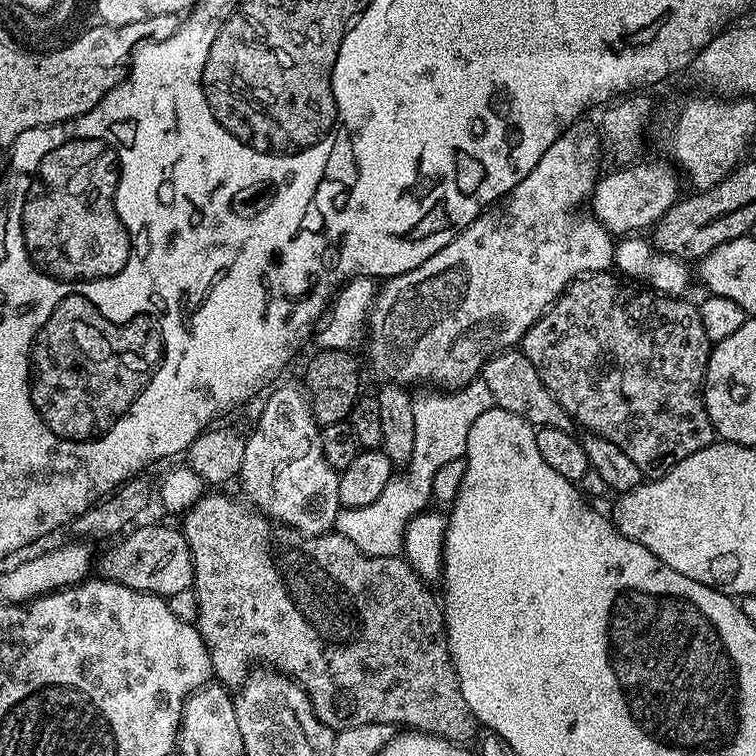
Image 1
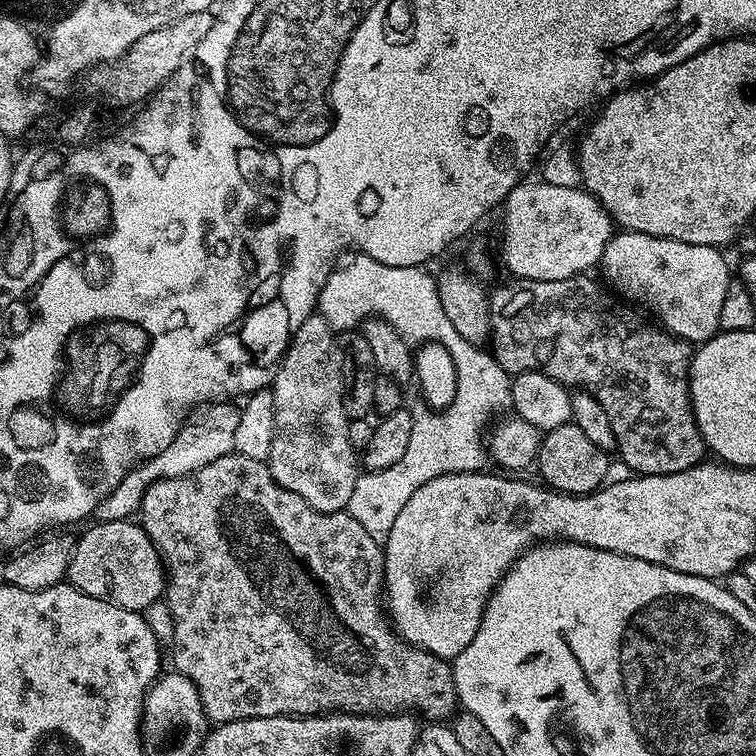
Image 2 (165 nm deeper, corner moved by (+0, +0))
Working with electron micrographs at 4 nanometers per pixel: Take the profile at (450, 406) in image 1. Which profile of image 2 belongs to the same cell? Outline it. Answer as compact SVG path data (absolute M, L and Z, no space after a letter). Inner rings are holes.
M356 254L345 268L337 267L328 275L318 297L318 314L326 318L337 333L343 334L353 327L352 316L379 318L394 326L410 346L425 342L446 346L450 358L454 358L454 370L458 370L458 390L454 390L454 402L450 402L448 408L433 410L420 402L417 408L411 409L414 430L406 445L406 454L402 454L394 466L386 466L386 470L357 475L346 510L358 518L370 538L381 542L387 540L398 510L404 509L410 497L426 486L426 482L434 482L434 478L446 474L479 472L485 467L486 429L493 417L512 404L513 377L494 359L491 351L466 342L466 338L454 330L454 322L450 322L446 310L442 310L436 276L428 270L419 264L386 266L372 256Z

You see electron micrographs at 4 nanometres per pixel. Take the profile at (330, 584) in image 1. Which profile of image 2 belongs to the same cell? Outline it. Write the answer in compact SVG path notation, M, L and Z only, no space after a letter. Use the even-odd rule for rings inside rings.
M233 450L210 462L210 466L202 466L185 476L154 482L150 490L146 490L140 503L138 523L154 542L154 546L160 551L160 559L164 562L166 603L174 622L174 634L170 641L171 667L190 678L190 682L194 682L204 713L213 725L229 724L246 718L318 716L326 712L419 714L421 717L424 715L428 722L444 722L456 716L458 701L451 663L407 644L386 619L384 550L381 541L370 538L370 534L366 534L365 528L359 524L358 518L351 516L347 510L314 510L314 506L310 506L306 498L298 498L298 494L278 486L265 461L246 458L241 452Z

